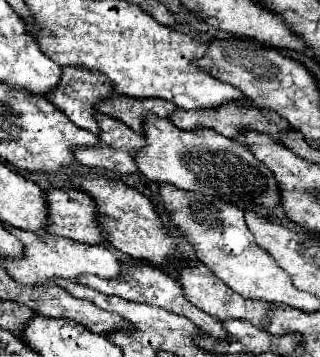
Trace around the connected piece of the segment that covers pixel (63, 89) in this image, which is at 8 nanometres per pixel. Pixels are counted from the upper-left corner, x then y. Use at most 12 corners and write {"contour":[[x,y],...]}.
{"contour":[[62,68],[48,100],[98,136],[96,106],[114,94],[106,76]]}

